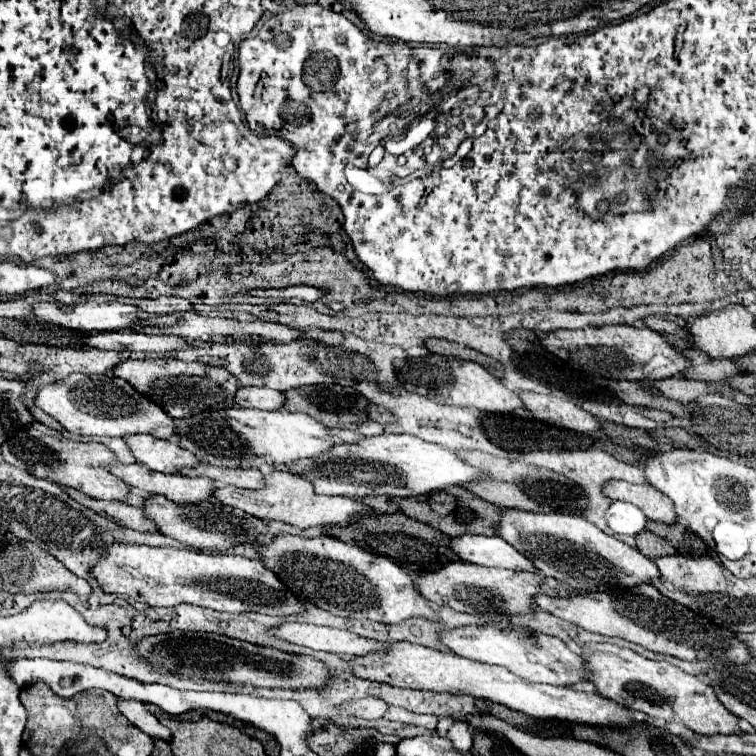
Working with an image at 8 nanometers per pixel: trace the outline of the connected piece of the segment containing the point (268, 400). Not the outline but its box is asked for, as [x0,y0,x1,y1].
[236,387,284,409]

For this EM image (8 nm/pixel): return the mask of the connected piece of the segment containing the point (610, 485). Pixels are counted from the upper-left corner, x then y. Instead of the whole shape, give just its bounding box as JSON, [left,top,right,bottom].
[602,479,676,523]

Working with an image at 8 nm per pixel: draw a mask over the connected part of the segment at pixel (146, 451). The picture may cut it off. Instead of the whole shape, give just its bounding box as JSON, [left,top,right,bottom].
[124,435,200,473]

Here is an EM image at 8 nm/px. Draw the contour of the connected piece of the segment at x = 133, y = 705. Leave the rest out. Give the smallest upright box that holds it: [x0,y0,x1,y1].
[118,699,170,741]

